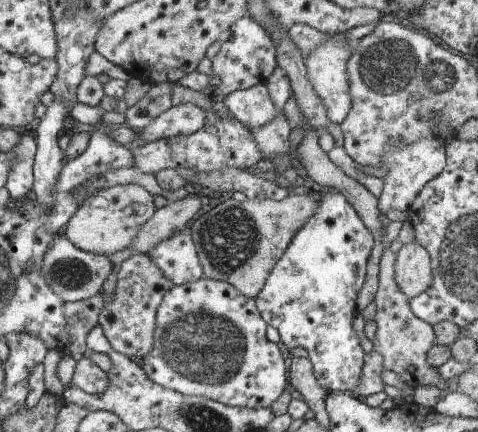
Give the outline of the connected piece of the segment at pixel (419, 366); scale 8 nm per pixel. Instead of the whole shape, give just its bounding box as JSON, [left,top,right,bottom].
[373,247,447,393]

